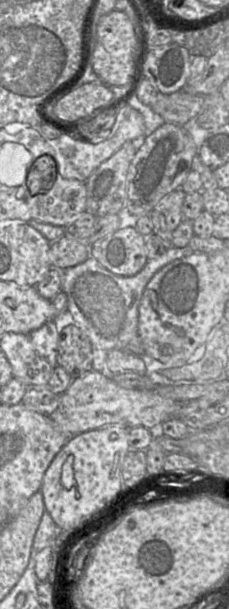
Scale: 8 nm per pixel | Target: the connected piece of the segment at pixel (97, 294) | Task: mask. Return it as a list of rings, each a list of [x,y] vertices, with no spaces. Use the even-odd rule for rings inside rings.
[[[188,245],[183,248],[169,247],[158,258],[148,260],[143,269],[134,276],[118,276],[105,269],[97,260],[89,257],[84,262],[73,267],[59,270],[61,272],[61,292],[67,296],[67,320],[77,325],[90,339],[92,345],[92,369],[106,372],[106,358],[111,350],[127,351],[131,340],[138,336],[138,307],[146,285],[154,274],[174,260],[184,258],[193,251]]]

